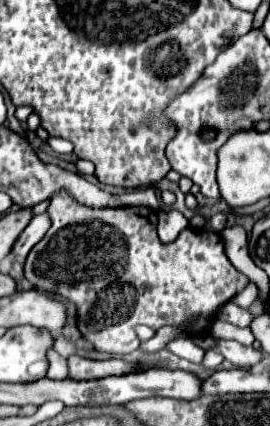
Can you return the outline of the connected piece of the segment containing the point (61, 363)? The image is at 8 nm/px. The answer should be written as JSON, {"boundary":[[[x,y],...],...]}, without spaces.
{"boundary":[[[50,348],[50,352],[48,352],[48,362],[50,362],[50,368],[48,368],[48,374],[46,374],[48,378],[62,380],[62,378],[68,376],[68,364],[54,348]]]}

